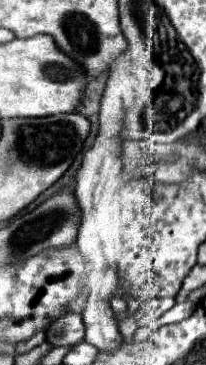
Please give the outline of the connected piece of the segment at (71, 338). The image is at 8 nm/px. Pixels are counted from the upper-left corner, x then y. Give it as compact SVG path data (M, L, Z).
M66 313L46 329L46 341L52 347L74 347L84 341L82 315Z

